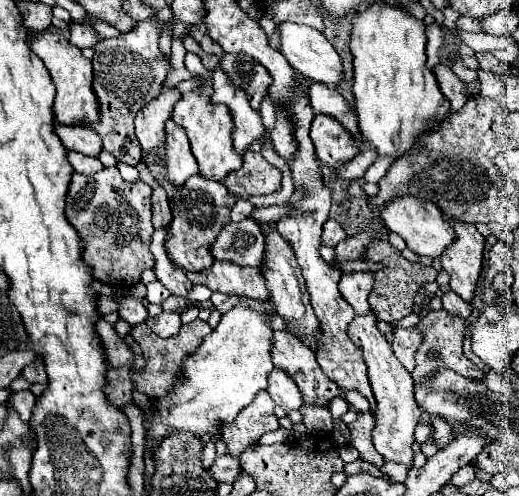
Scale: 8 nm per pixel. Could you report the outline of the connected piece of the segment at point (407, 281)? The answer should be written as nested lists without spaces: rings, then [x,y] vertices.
[[[380,236],[376,240],[370,240],[366,252],[362,254],[362,260],[382,264],[382,270],[374,272],[374,286],[372,286],[372,292],[368,296],[368,302],[372,306],[372,312],[380,320],[384,320],[384,322],[398,322],[398,320],[402,320],[404,316],[408,316],[412,312],[414,298],[416,298],[418,290],[424,284],[434,282],[438,272],[432,266],[424,266],[420,262],[408,262],[388,240],[382,240],[382,238],[384,236]]]

